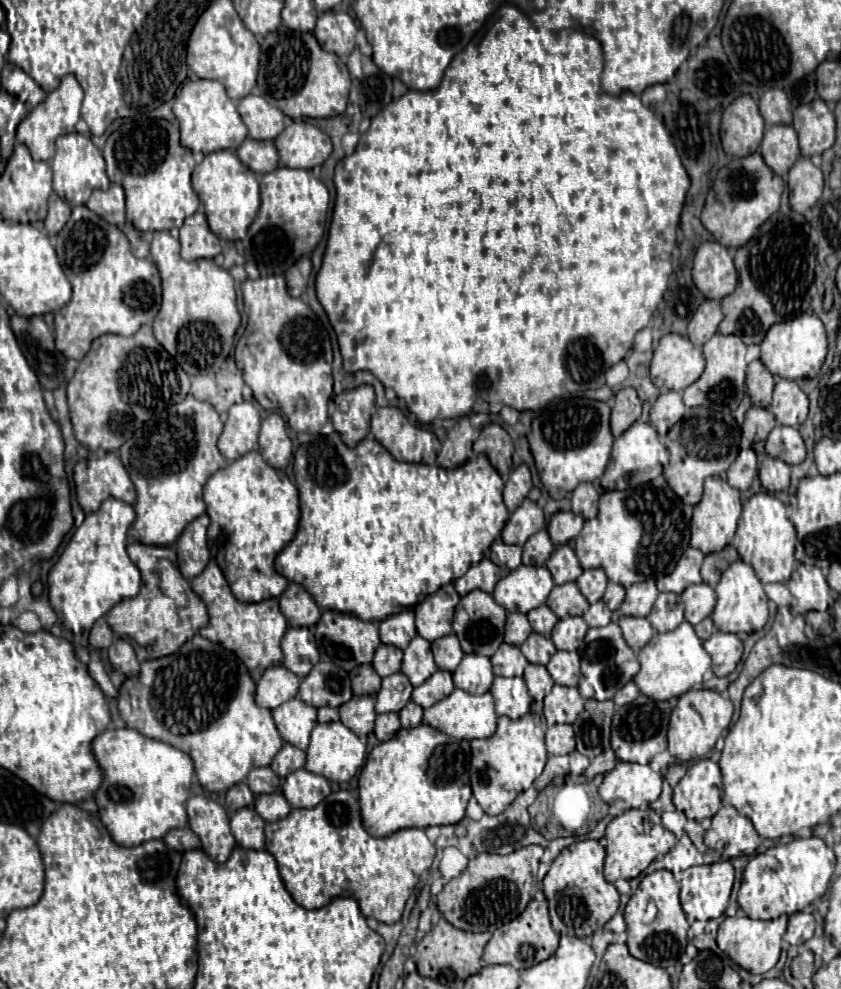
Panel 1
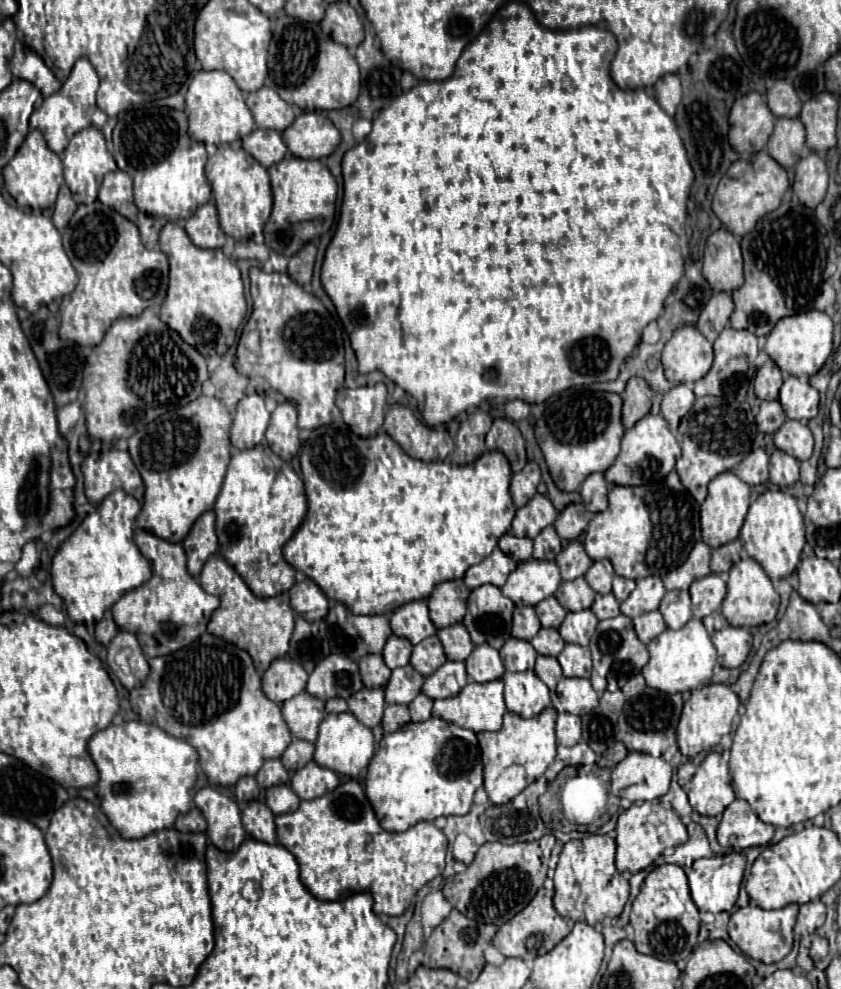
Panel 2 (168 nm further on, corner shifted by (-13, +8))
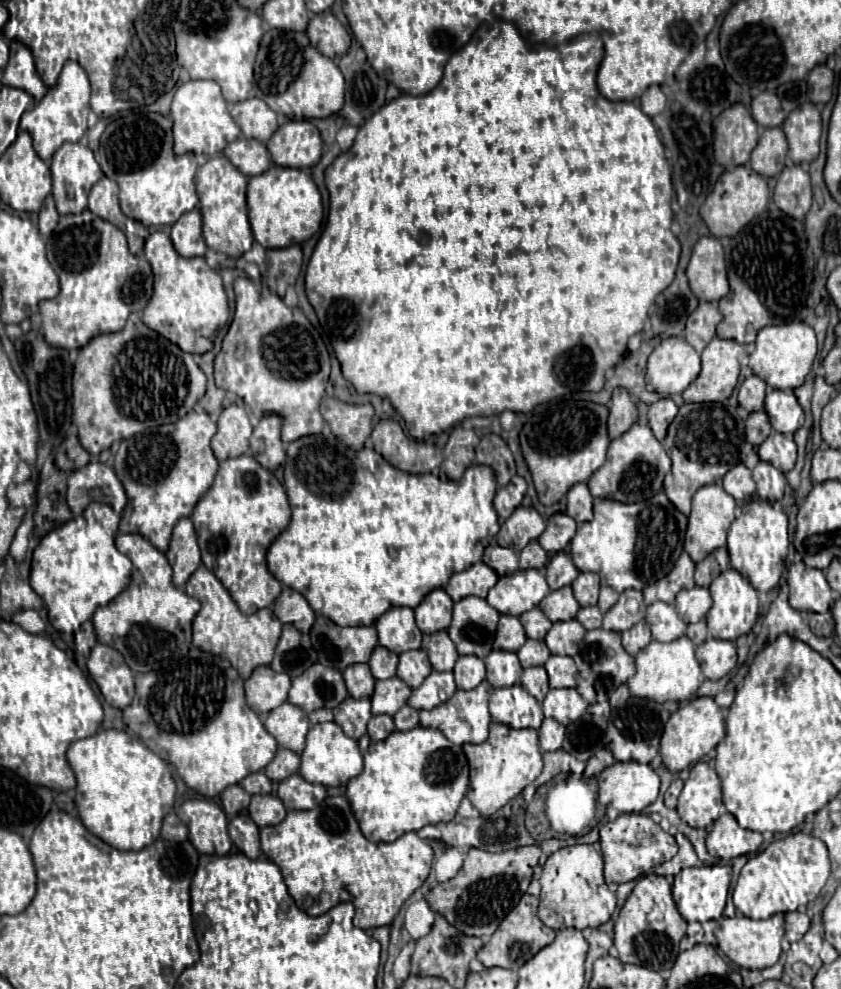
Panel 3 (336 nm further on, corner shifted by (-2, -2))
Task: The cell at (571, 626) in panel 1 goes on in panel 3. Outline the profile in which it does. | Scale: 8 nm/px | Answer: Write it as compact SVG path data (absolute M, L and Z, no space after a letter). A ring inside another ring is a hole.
M566 620L566 622L554 622L550 632L546 634L546 644L552 654L564 654L564 656L576 656L578 644L584 638L586 630L578 620Z

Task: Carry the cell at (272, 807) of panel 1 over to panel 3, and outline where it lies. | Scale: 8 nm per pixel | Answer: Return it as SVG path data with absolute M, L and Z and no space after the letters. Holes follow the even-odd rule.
M252 796L250 802L250 818L260 826L274 826L286 818L286 808L278 796Z

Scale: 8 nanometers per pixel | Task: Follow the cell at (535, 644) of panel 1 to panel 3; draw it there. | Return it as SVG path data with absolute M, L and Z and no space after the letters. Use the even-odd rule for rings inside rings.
M526 640L526 644L516 652L522 668L542 666L550 658L550 650L542 640Z

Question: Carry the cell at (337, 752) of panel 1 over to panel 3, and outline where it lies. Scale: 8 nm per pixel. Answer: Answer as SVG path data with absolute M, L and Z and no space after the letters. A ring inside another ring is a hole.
M324 722L314 724L306 736L306 748L302 752L302 764L300 764L300 776L304 780L310 780L314 784L322 786L344 786L348 780L358 776L362 772L362 754L358 750L358 742L342 732L342 728L336 722Z

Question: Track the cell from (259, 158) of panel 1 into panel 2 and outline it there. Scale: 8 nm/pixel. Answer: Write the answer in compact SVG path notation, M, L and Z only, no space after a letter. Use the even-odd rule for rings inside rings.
M253 130L245 138L241 138L241 144L243 150L257 158L257 162L261 162L261 166L265 168L281 162L287 152L281 134L275 130Z

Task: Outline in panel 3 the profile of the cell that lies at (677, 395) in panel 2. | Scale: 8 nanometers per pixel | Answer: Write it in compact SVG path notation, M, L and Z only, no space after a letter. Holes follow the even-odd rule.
M660 398L658 402L650 404L650 410L648 410L648 422L650 422L650 428L654 432L654 436L662 442L664 436L666 436L666 430L670 426L670 422L676 418L678 414L678 406L674 404L674 400L670 398Z

